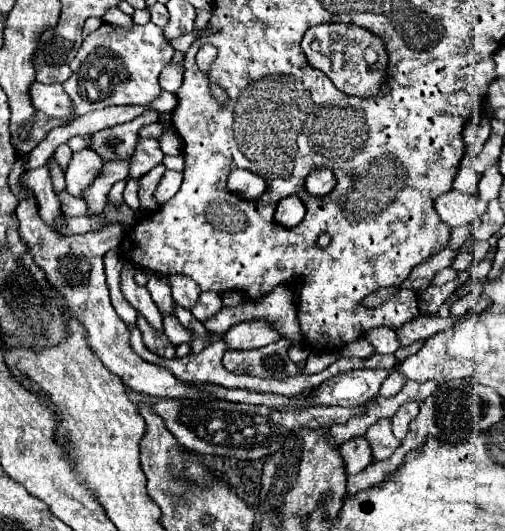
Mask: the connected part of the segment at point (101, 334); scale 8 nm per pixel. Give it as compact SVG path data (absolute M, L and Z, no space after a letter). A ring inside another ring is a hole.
M19 200L17 204L17 218L19 218L19 236L27 244L33 262L43 270L49 286L61 296L63 306L73 314L75 320L81 322L85 328L85 338L95 356L113 372L117 374L129 388L137 392L147 392L151 396L163 398L183 398L183 396L199 396L195 388L187 386L175 376L167 374L165 368L149 364L141 360L129 346L129 328L119 320L111 302L109 302L109 288L105 284L105 270L103 270L103 256L117 248L123 238L123 226L111 224L95 232L61 238L49 226L43 226L43 220L35 214L37 202L35 200Z

